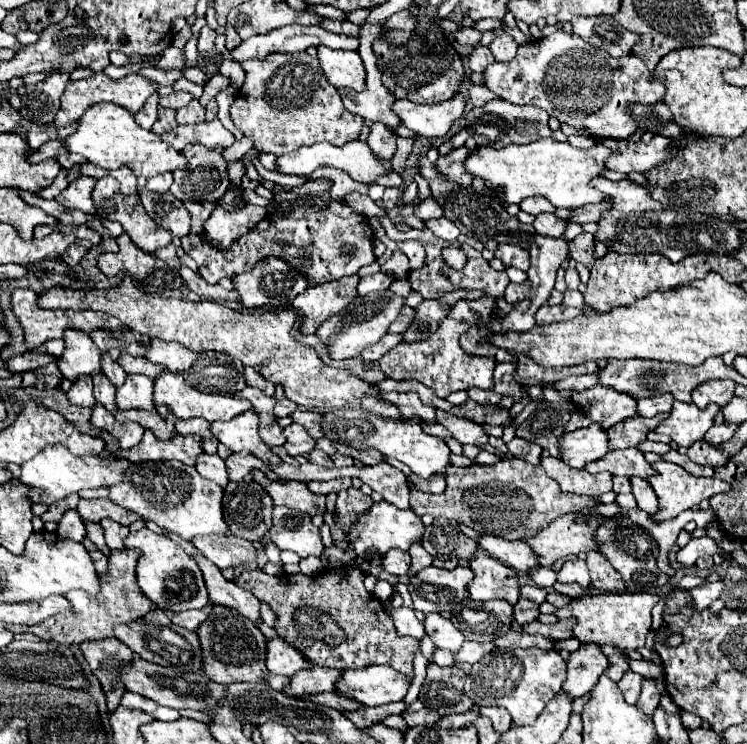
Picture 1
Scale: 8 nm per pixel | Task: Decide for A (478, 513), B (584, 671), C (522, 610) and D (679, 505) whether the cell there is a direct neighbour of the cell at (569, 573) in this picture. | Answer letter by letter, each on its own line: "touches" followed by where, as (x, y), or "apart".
A: apart
B: apart
C: apart
D: apart

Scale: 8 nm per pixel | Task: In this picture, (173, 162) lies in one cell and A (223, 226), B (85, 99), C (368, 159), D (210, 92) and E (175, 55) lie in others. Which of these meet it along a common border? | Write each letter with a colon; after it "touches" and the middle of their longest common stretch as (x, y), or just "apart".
A: apart
B: touches (109, 102)
C: apart
D: apart
E: apart

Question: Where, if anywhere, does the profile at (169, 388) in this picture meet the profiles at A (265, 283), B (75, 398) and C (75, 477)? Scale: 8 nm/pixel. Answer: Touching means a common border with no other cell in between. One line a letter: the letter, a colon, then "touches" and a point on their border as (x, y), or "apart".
A: apart
B: apart
C: apart

